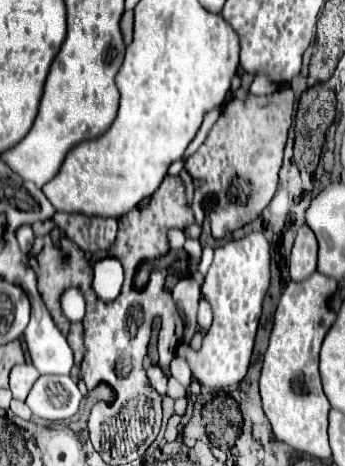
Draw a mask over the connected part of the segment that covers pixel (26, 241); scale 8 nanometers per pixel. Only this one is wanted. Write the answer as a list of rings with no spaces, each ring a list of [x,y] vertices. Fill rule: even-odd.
[[[21,226],[17,230],[17,242],[19,242],[23,252],[31,250],[31,246],[33,246],[33,230],[31,230],[31,226]]]

